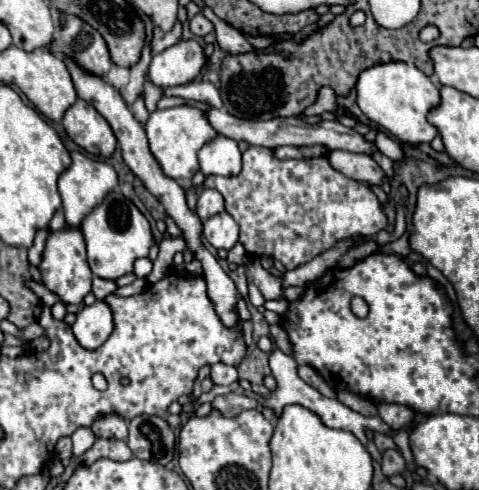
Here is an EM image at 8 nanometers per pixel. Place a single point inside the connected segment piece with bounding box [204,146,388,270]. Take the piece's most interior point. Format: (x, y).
(280, 205)

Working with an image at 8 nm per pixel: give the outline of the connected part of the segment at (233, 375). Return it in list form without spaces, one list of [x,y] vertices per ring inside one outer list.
[[[214,364],[210,378],[214,384],[232,384],[238,380],[238,372],[236,366],[228,366],[228,364]]]

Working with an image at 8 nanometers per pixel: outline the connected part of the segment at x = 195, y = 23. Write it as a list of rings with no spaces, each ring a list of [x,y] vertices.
[[[196,14],[196,16],[190,20],[190,30],[192,30],[192,34],[196,34],[196,36],[206,36],[208,32],[214,30],[214,26],[212,26],[212,22],[206,20],[202,14]]]

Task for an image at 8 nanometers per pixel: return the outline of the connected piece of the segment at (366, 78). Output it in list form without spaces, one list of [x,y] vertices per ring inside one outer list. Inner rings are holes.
[[[388,62],[366,68],[356,82],[356,102],[366,118],[388,130],[396,140],[408,144],[428,144],[438,130],[428,124],[426,114],[440,102],[438,88],[412,62]]]

